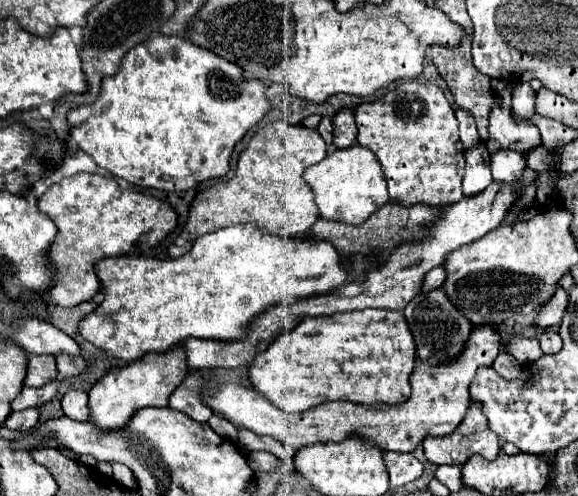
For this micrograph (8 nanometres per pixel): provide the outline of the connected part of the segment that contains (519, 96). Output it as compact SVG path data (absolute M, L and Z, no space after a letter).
M529 82L513 84L512 111L523 122L529 122L535 114L535 90Z

